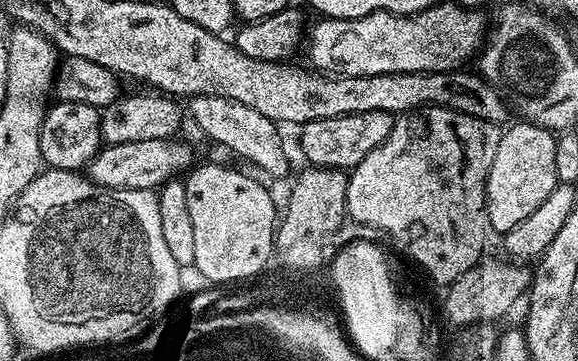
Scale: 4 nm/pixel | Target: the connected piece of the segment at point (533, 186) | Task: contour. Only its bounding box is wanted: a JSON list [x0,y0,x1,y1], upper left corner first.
[485,120,559,236]

